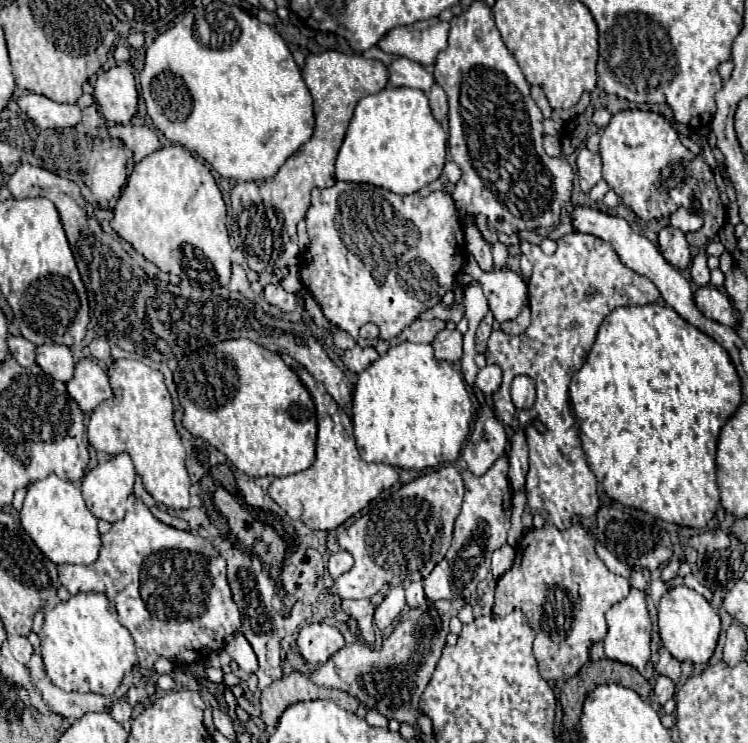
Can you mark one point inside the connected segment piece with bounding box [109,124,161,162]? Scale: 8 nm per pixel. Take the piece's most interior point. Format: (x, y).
(141, 140)

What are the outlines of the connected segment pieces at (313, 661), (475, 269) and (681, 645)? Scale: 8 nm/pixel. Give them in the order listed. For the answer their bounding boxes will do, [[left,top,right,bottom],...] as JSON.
[[297,622,345,666],[464,255,527,324],[659,584,721,664]]

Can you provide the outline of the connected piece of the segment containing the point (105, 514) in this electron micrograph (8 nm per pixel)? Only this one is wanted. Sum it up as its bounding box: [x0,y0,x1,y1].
[83,454,135,522]

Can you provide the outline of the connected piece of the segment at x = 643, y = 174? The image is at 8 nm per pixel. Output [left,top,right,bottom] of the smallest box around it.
[601,110,691,218]

